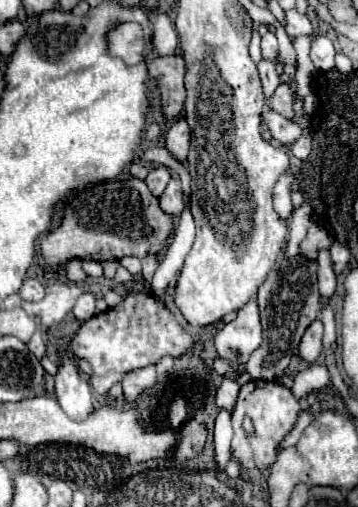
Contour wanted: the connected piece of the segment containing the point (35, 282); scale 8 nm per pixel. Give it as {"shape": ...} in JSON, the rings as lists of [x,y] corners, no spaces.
{"shape":[[[27,278],[19,288],[19,298],[27,302],[39,302],[45,294],[45,286],[39,278]]]}

